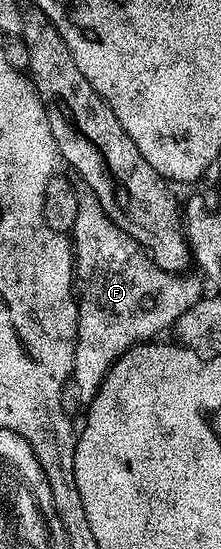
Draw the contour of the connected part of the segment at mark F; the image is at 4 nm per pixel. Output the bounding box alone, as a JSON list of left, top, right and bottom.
[70,182,202,404]

